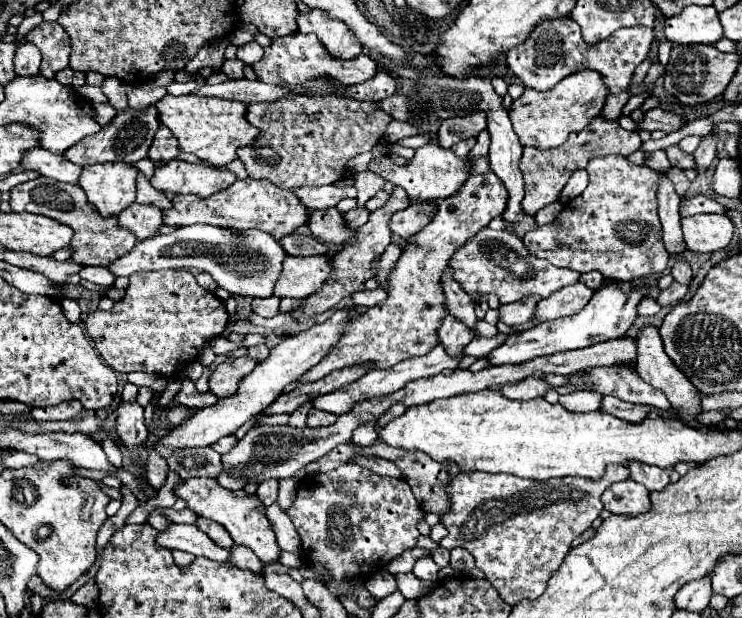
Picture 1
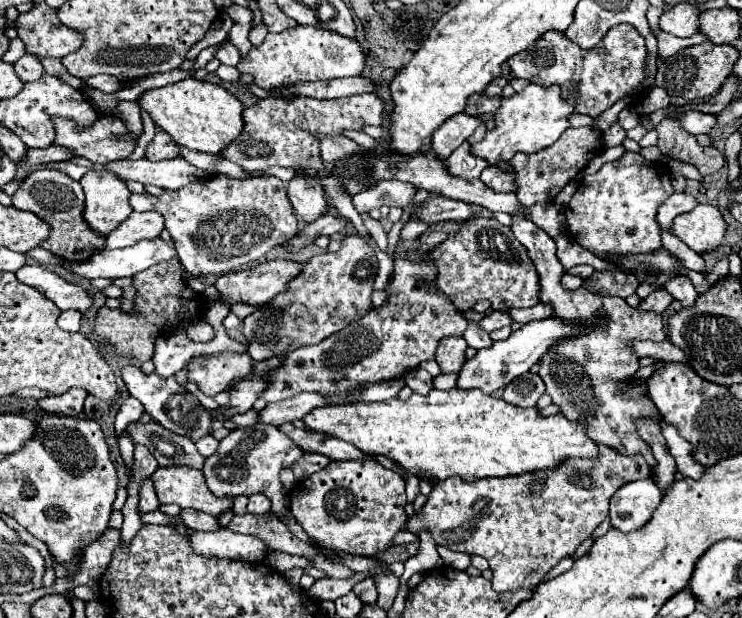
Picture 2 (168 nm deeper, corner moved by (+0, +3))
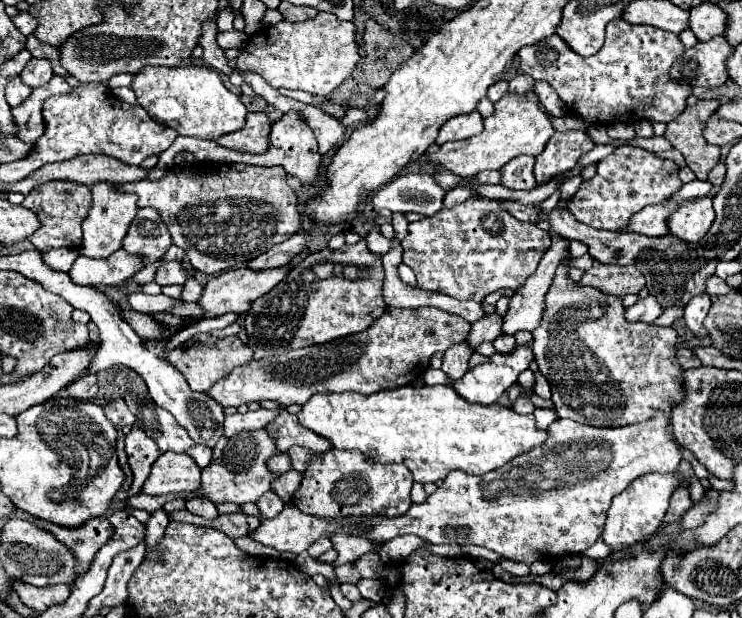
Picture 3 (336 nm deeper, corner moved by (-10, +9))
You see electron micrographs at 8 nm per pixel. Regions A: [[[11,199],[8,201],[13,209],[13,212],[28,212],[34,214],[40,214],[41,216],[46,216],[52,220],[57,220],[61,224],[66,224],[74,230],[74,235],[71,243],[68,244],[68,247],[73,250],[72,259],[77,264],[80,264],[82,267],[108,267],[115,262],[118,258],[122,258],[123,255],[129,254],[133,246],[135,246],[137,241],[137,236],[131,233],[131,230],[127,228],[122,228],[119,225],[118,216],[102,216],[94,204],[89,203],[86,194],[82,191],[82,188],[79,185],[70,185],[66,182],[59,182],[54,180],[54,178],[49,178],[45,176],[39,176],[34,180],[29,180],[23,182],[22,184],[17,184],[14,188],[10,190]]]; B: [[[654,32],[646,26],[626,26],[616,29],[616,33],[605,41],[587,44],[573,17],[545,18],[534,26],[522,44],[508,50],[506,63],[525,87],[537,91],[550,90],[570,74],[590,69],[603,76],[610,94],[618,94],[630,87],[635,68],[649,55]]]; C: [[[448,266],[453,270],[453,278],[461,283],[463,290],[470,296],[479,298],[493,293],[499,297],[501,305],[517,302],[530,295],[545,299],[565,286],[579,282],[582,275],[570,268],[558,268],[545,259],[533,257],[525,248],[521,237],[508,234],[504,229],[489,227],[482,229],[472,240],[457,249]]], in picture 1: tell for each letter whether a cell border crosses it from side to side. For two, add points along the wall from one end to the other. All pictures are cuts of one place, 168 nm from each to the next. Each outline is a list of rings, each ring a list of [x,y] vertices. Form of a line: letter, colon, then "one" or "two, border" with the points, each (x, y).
A: one
B: one
C: one

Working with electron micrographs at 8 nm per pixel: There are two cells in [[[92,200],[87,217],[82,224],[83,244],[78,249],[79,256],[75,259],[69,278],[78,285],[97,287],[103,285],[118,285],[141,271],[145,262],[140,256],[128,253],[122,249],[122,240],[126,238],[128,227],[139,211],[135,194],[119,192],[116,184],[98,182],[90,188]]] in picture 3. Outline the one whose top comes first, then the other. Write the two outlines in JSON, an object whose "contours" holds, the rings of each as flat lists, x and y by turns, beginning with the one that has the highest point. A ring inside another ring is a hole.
{"contours":[[[98,182,92,185,90,190,92,200,82,224,83,244,78,249,78,253,91,258,110,257,117,249,122,248,122,240,126,238,128,227,140,207,135,194,119,192,116,184]],[[119,248,106,258,91,258,79,254,68,274,71,281,78,285,118,285,141,271,145,264,140,256]]]}

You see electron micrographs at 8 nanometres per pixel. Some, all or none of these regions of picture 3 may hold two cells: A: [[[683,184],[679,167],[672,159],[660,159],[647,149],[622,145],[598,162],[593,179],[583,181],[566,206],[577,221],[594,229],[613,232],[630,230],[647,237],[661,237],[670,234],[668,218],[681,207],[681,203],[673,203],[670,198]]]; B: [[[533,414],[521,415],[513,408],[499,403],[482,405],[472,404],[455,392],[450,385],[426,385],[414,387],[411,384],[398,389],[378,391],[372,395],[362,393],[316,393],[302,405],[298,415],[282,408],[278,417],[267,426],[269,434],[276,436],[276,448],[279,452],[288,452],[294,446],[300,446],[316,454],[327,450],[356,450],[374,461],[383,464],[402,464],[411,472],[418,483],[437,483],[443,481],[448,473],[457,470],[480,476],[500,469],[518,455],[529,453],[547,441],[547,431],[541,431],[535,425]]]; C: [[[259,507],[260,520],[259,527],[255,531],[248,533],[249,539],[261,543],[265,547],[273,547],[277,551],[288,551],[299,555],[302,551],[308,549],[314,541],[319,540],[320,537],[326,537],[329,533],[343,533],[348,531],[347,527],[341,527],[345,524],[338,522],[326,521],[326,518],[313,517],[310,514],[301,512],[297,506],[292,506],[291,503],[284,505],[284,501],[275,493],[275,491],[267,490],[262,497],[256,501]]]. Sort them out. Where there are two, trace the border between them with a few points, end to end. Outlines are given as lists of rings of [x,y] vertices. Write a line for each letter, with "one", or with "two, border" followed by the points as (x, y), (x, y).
A: two, border (669, 199), (641, 208), (628, 222), (628, 229)
B: two, border (298, 415), (298, 422), (303, 427), (324, 436), (334, 447)
C: two, border (285, 505), (277, 515), (261, 520)

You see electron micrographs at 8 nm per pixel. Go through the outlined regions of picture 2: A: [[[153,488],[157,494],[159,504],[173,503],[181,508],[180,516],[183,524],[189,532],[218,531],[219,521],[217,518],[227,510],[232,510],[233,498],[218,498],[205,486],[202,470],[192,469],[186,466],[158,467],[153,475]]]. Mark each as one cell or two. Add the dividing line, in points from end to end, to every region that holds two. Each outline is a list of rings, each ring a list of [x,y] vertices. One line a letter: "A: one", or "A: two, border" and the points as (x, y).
A: two, border (181, 508), (190, 507), (217, 517)

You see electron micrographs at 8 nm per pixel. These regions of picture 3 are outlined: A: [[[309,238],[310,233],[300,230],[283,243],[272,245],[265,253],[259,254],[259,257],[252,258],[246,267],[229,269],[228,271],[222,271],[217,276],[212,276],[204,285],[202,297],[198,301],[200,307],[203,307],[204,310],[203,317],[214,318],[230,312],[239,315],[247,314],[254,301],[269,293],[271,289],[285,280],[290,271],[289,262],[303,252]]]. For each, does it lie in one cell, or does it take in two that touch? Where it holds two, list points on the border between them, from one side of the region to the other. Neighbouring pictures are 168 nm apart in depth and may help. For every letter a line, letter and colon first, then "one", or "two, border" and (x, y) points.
A: two, border (287, 265), (283, 264), (277, 267), (261, 269), (246, 266)

